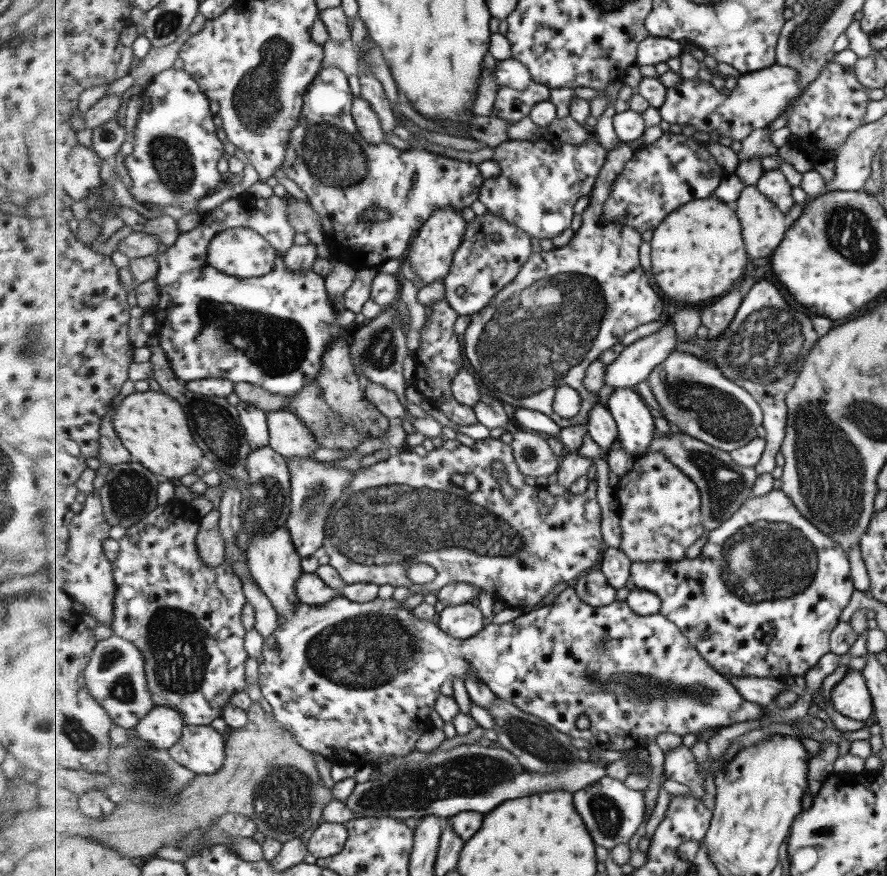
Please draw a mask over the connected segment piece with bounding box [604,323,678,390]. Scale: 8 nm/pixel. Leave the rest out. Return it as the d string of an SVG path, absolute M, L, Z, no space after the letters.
M674 323L665 324L656 333L624 347L620 355L606 365L605 385L614 390L634 388L640 382L647 382L650 372L677 346L675 334Z

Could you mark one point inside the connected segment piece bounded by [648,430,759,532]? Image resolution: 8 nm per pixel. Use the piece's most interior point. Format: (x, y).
(725, 485)

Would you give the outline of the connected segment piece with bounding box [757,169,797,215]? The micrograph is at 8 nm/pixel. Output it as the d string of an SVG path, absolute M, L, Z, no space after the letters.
M771 169L759 179L757 188L765 193L786 215L797 205L793 186L779 169Z

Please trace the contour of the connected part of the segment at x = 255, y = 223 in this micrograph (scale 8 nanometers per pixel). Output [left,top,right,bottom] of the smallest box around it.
[149,195,342,397]

